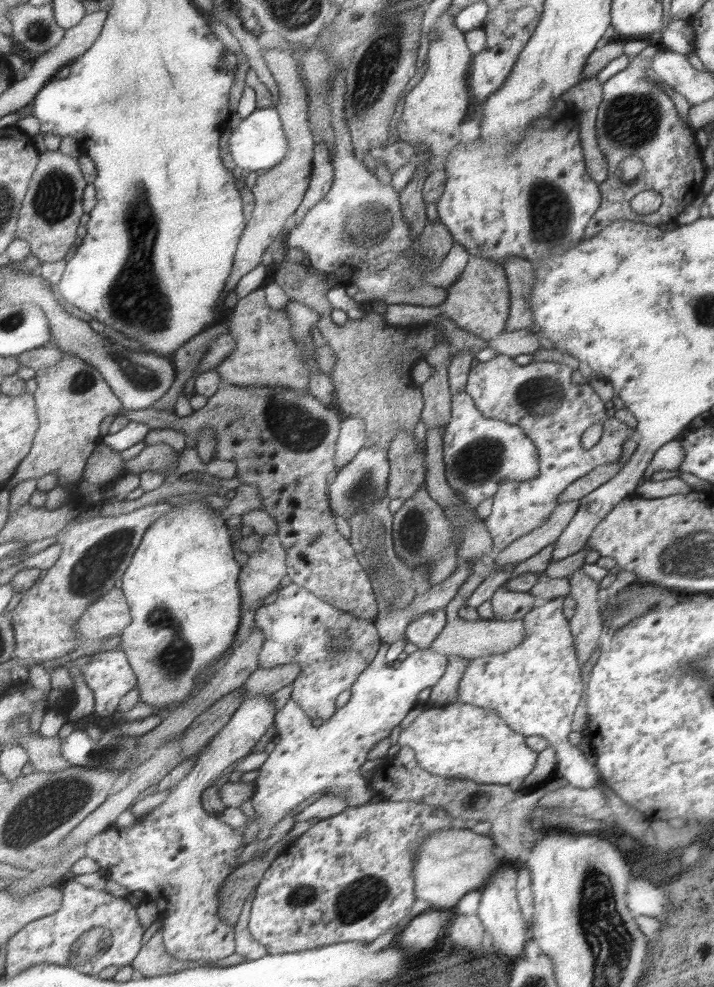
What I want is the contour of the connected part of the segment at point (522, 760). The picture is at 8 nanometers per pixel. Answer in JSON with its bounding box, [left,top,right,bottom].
[397,702,539,786]

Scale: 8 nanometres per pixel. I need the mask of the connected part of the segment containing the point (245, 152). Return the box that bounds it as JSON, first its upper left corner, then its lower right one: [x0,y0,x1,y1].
[227,108,289,172]

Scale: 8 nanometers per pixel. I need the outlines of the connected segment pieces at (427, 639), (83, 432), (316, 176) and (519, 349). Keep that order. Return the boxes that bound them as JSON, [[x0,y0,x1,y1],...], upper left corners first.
[[407,610,449,650],[7,354,125,490],[295,138,335,224],[489,330,541,356]]

